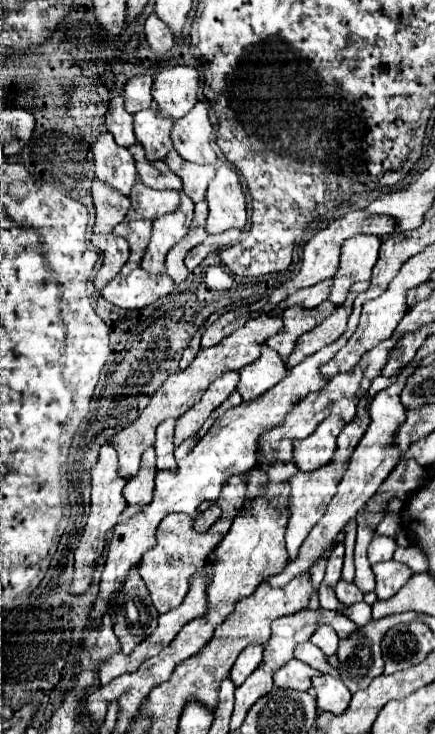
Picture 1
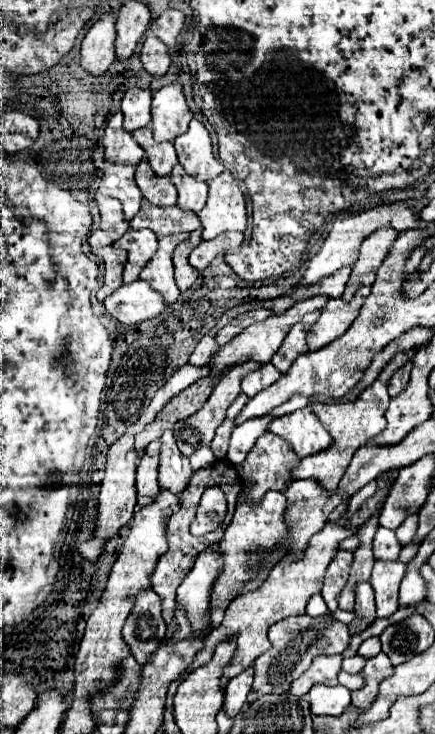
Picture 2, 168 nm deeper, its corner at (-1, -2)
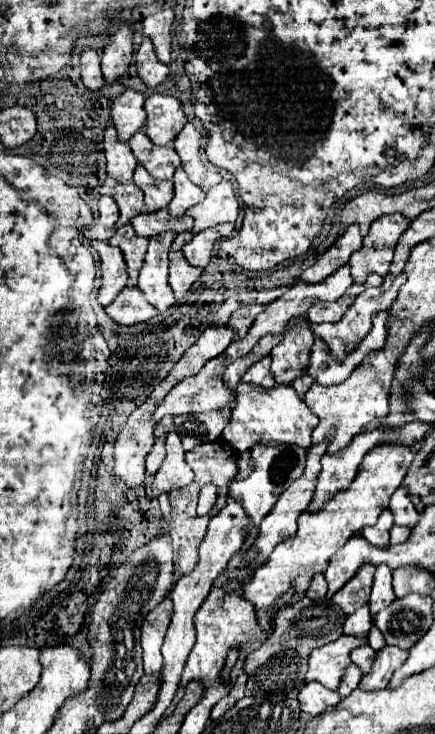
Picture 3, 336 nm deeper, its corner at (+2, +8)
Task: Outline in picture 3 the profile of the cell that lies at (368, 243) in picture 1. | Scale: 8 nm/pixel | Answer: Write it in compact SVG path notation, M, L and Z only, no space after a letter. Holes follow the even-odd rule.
M400 213L384 215L372 223L368 235L364 237L362 247L354 251L350 257L352 277L356 283L364 283L366 277L372 273L386 277L394 255L394 247L400 235L408 229L408 225L410 219L402 217Z

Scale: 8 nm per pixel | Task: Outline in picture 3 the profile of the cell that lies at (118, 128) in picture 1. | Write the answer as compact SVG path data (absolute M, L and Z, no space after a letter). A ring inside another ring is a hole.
M108 123L106 131L104 131L104 153L106 153L108 175L114 177L116 181L132 183L132 175L134 175L138 161L130 149L130 145L122 143L118 139L112 123Z

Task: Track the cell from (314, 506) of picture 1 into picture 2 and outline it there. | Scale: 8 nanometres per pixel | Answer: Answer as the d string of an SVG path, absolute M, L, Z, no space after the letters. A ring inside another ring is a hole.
M409 351L409 353L397 353L393 361L387 363L387 367L381 371L381 375L357 397L355 403L349 403L349 405L323 405L323 403L317 403L313 405L313 413L319 417L321 425L331 433L333 437L333 445L327 449L327 451L321 451L317 455L311 455L309 459L301 459L297 467L293 467L291 475L293 479L317 479L317 483L329 491L329 493L335 493L337 491L337 485L351 461L351 457L355 455L355 451L365 445L373 435L381 433L385 429L385 409L389 405L389 395L387 395L387 383L391 379L391 375L397 371L397 367L401 367L405 361L413 359L415 351Z

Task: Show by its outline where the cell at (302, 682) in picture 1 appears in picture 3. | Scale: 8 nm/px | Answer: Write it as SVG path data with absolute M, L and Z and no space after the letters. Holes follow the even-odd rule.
M342 635L338 641L324 645L320 649L314 649L310 653L306 681L318 681L328 689L338 691L344 669L350 665L350 653L356 647L366 645L366 643L368 643L366 637L358 639L358 637Z

